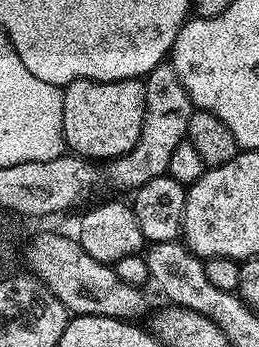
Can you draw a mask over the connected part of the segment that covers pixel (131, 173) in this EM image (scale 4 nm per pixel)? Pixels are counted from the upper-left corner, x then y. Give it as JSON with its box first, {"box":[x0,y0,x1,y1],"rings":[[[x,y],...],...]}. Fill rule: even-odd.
{"box":[107,64,194,192],"rings":[[[170,64],[154,67],[143,79],[143,84],[146,88],[146,112],[138,144],[134,144],[130,152],[107,163],[109,184],[127,192],[134,192],[142,188],[146,180],[154,180],[168,173],[170,155],[188,137],[188,125],[194,109],[186,88],[182,88],[182,80],[178,80],[178,72],[174,72]]]}

